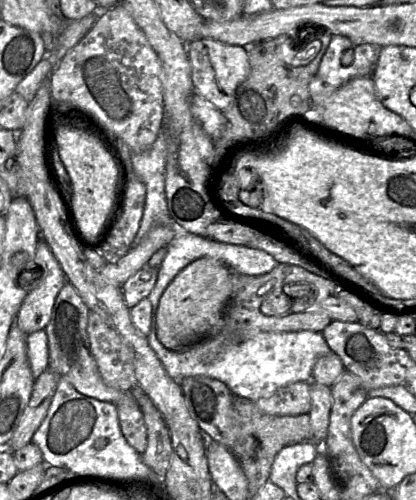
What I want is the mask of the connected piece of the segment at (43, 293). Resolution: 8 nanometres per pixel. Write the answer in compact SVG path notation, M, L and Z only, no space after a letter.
M41 236L36 246L34 263L38 268L30 268L31 277L25 281L28 283L28 294L16 315L17 326L27 336L46 328L55 299L67 281L57 259Z

